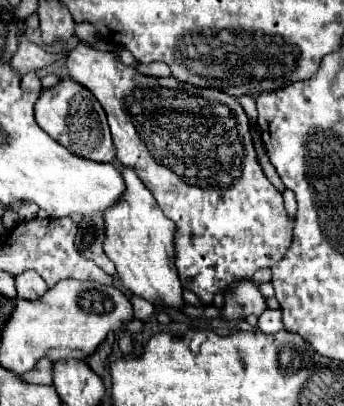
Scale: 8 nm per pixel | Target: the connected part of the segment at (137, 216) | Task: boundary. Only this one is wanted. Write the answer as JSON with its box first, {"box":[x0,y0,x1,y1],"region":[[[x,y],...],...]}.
{"box":[104,170,186,310],"region":[[[122,170],[126,182],[126,196],[104,212],[106,220],[106,240],[104,252],[116,264],[116,272],[120,282],[132,294],[160,306],[172,306],[182,310],[186,306],[182,298],[182,286],[176,272],[176,258],[174,258],[174,222],[162,214],[154,196],[146,186],[142,186],[140,178],[134,170]]]}

